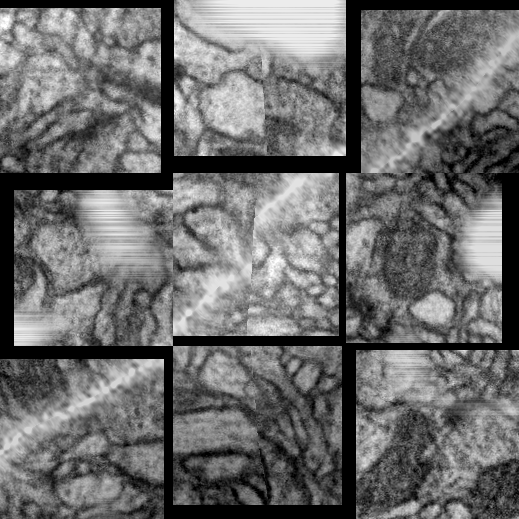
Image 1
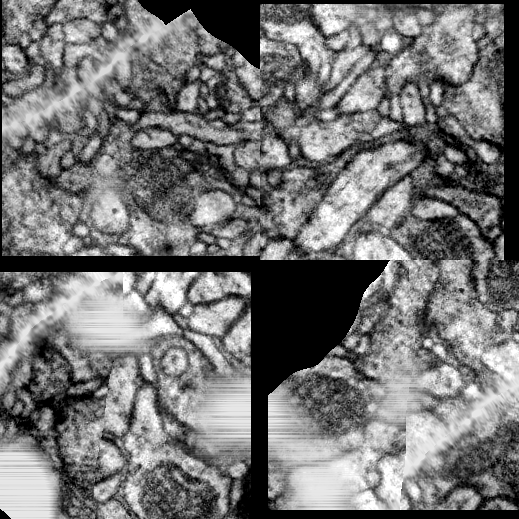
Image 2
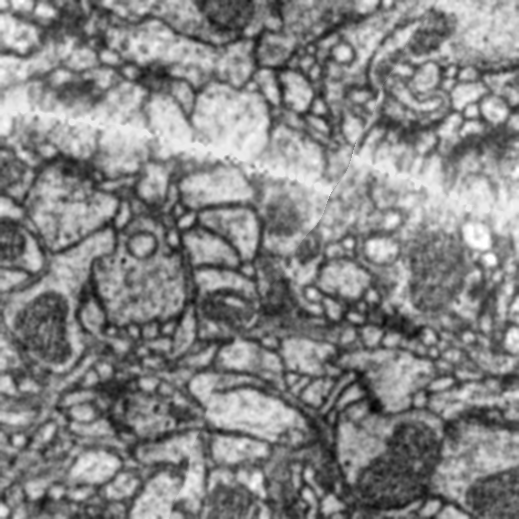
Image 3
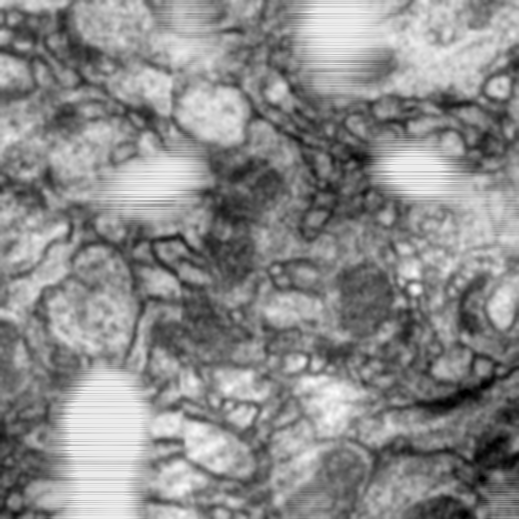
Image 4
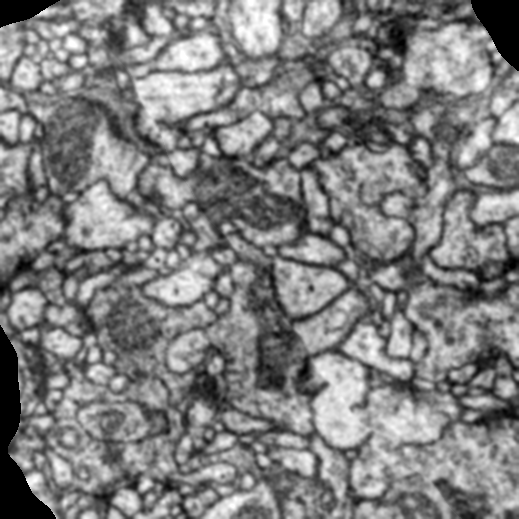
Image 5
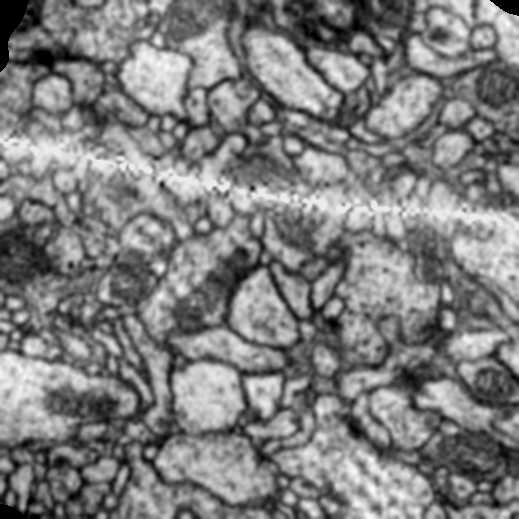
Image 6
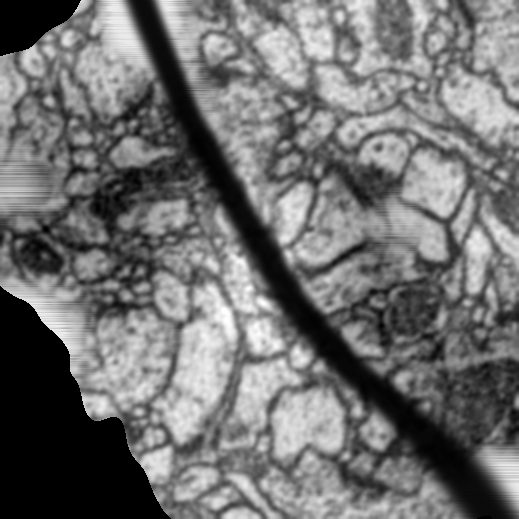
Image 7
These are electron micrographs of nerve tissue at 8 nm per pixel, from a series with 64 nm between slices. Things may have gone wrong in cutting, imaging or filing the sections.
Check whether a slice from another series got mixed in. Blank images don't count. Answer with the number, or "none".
none

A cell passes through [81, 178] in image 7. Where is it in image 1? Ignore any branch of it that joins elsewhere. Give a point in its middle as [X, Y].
[133, 499]

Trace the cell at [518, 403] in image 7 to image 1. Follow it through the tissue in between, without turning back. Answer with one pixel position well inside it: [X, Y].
[517, 107]

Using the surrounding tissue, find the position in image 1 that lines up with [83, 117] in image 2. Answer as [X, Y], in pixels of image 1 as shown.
[441, 168]

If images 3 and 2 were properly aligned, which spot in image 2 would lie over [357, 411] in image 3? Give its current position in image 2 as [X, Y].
[452, 85]

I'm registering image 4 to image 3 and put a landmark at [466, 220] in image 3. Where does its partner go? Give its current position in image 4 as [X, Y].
[391, 253]

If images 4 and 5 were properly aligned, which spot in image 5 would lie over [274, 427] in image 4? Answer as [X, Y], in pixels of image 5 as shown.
[152, 166]

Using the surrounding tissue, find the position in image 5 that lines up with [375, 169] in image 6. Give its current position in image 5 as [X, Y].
[282, 96]

